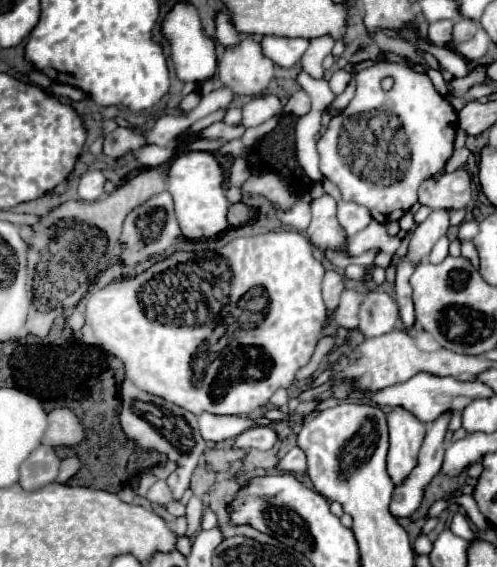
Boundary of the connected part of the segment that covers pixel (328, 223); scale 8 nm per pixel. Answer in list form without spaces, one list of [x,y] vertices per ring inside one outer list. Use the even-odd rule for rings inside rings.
[[[330,195],[310,201],[312,207],[312,223],[306,229],[306,237],[316,247],[328,247],[334,251],[346,253],[346,233],[336,223],[336,201]]]

